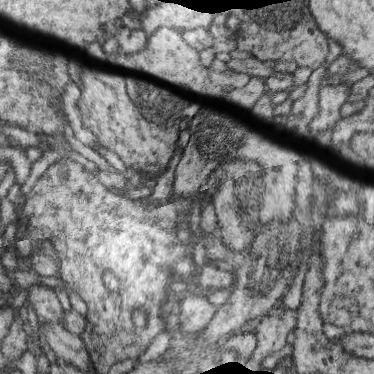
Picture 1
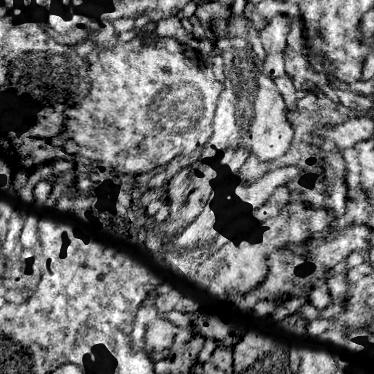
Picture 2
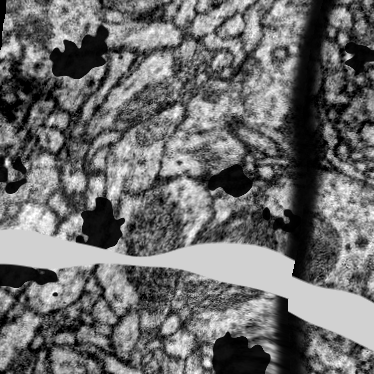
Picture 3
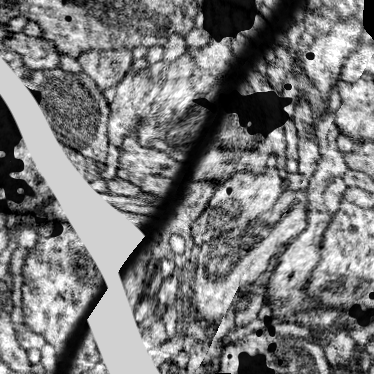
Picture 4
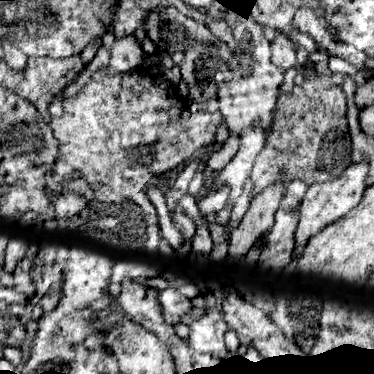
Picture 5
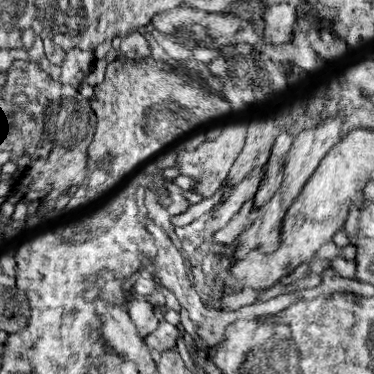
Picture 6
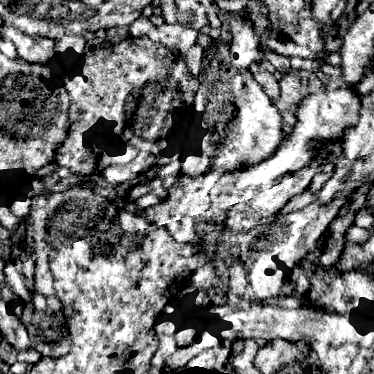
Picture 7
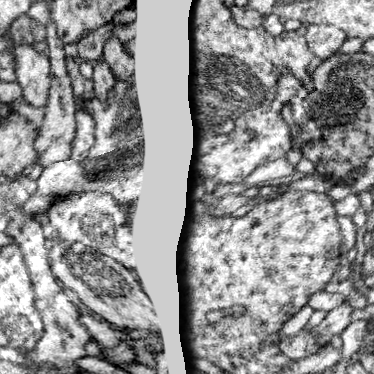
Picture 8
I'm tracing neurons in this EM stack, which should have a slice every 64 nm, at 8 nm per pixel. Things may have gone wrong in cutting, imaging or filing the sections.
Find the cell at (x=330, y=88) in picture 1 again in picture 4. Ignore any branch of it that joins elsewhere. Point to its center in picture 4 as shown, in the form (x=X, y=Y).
(x=323, y=66)

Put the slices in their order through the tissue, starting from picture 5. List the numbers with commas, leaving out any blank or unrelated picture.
5, 6, 2, 7, 3, 4, 8, 1

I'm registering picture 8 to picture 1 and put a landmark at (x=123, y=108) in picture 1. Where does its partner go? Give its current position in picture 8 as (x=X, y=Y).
(x=251, y=118)

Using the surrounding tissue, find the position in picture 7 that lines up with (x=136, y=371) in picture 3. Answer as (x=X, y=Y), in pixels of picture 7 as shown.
(x=233, y=20)

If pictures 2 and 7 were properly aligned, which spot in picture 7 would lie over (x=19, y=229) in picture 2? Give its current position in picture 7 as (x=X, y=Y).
(x=34, y=274)

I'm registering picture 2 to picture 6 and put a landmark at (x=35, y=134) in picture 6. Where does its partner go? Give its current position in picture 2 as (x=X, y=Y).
(x=1, y=81)

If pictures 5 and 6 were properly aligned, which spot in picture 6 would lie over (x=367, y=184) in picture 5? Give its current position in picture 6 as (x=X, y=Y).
(x=348, y=122)

